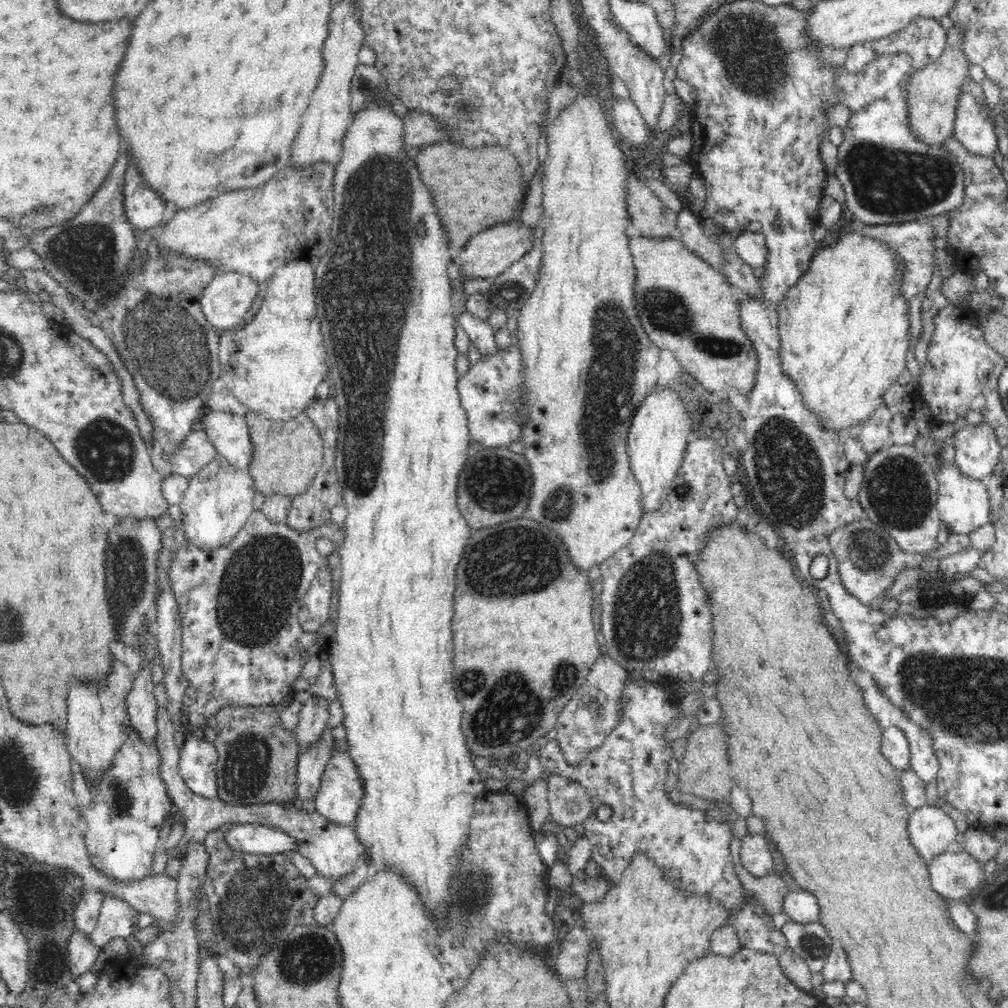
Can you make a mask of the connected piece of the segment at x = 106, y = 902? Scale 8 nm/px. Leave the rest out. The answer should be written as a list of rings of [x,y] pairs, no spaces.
[[[103,894],[96,928],[89,933],[91,943],[102,949],[112,938],[126,938],[139,930],[139,912],[112,894]]]

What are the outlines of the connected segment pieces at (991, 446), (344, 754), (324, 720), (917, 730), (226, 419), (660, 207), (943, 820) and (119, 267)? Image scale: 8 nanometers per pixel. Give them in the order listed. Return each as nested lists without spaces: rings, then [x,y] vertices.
[[[982,421],[979,425],[962,427],[953,434],[955,464],[964,476],[974,480],[985,480],[993,474],[1000,460],[1002,446],[993,428]]]
[[[334,743],[331,759],[328,761],[320,788],[315,796],[315,810],[334,824],[352,824],[364,796],[363,782],[358,769],[351,761],[348,747],[347,743],[343,747],[339,747]]]
[[[316,695],[310,696],[309,700],[303,703],[299,723],[294,730],[299,746],[299,756],[302,756],[314,742],[322,738],[324,728],[328,726],[328,720],[330,720],[328,708],[329,701],[318,698]]]
[[[902,714],[897,726],[904,732],[909,742],[911,769],[927,785],[937,777],[939,771],[939,762],[934,752],[931,736],[905,714]]]
[[[206,408],[197,420],[214,445],[217,456],[223,456],[232,466],[248,469],[253,455],[249,426],[245,417],[228,410]]]
[[[634,172],[627,174],[626,194],[626,208],[633,232],[650,238],[675,237],[678,230],[676,212],[666,208]]]
[[[924,805],[912,810],[907,831],[912,845],[926,863],[946,851],[949,844],[962,839],[956,831],[954,821],[940,806]]]
[[[122,147],[122,154],[112,170],[75,218],[63,225],[28,232],[25,240],[26,246],[43,260],[45,270],[57,282],[59,291],[80,304],[88,317],[122,290],[141,251],[123,207],[123,180],[131,164],[128,147]]]

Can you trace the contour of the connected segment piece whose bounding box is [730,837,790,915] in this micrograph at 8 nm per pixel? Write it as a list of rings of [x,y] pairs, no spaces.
[[[734,837],[730,843],[730,852],[734,858],[734,868],[745,890],[762,903],[767,914],[774,915],[783,911],[782,903],[790,892],[786,882],[780,877],[780,872],[773,869],[770,874],[755,877],[748,874],[740,862],[741,840]]]

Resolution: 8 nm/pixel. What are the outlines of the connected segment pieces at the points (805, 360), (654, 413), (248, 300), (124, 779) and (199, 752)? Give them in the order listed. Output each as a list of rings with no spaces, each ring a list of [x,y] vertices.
[[[844,233],[834,245],[824,247],[820,252],[813,255],[809,268],[800,277],[778,305],[779,323],[778,330],[781,340],[779,348],[782,372],[792,379],[797,389],[802,394],[804,406],[819,416],[823,428],[845,434],[846,428],[866,422],[883,402],[884,393],[897,382],[898,376],[906,368],[906,352],[908,350],[908,334],[910,334],[910,322],[908,321],[908,300],[901,293],[901,276],[903,275],[903,260],[889,246],[878,242],[871,236],[862,236],[858,233]]]
[[[656,386],[634,413],[627,438],[627,451],[632,474],[641,488],[643,514],[658,510],[666,502],[672,481],[687,453],[687,444],[696,437],[691,429],[692,424],[687,408],[684,408],[684,403],[678,400],[678,394],[671,388],[668,390]]]
[[[225,272],[216,274],[198,301],[206,320],[216,330],[236,329],[258,293],[263,293],[263,286],[250,276]]]
[[[133,728],[114,756],[112,766],[100,776],[100,782],[93,784],[85,778],[91,793],[88,808],[81,810],[87,824],[84,839],[88,856],[94,868],[115,882],[132,882],[150,876],[164,818],[176,812],[160,776],[160,759],[157,743],[146,744]]]
[[[188,736],[180,749],[179,773],[191,791],[206,798],[216,798],[216,765],[219,759],[214,743]]]

